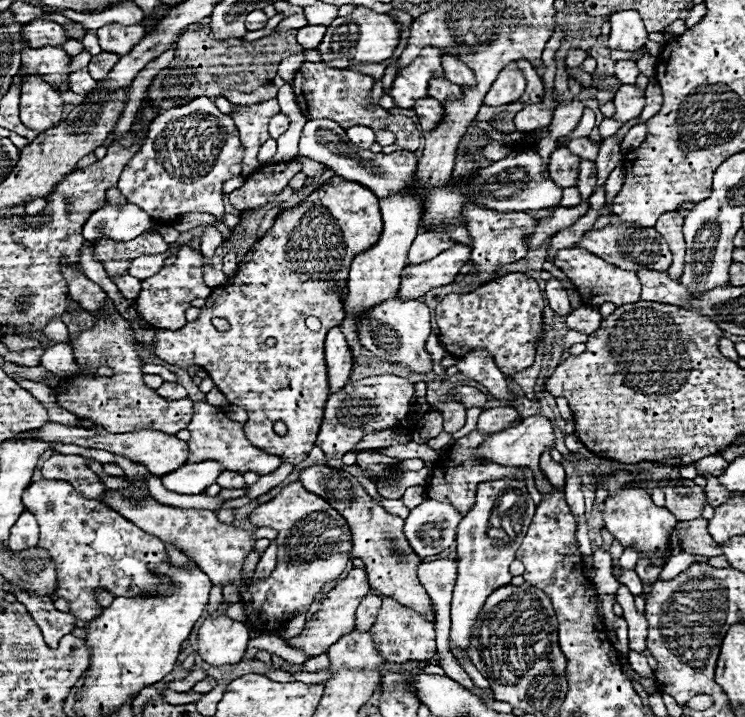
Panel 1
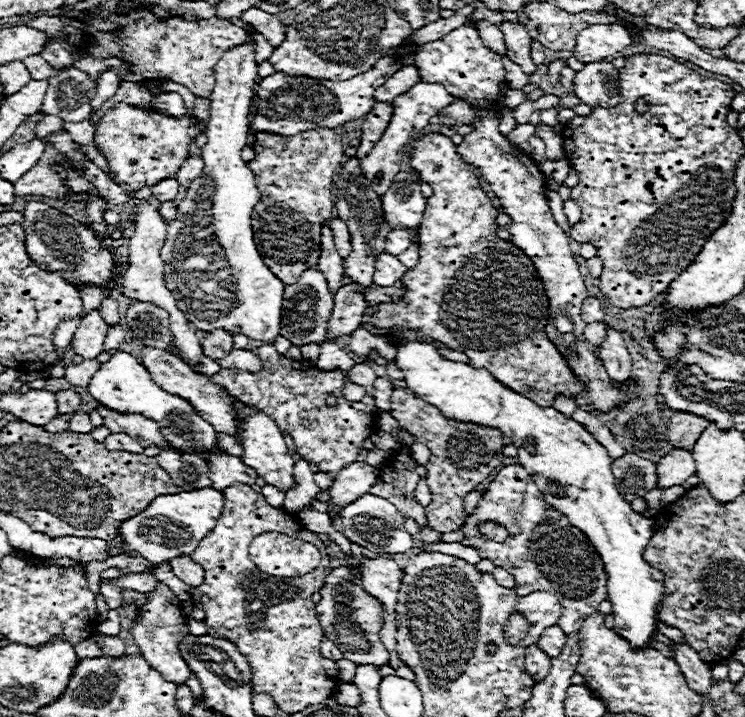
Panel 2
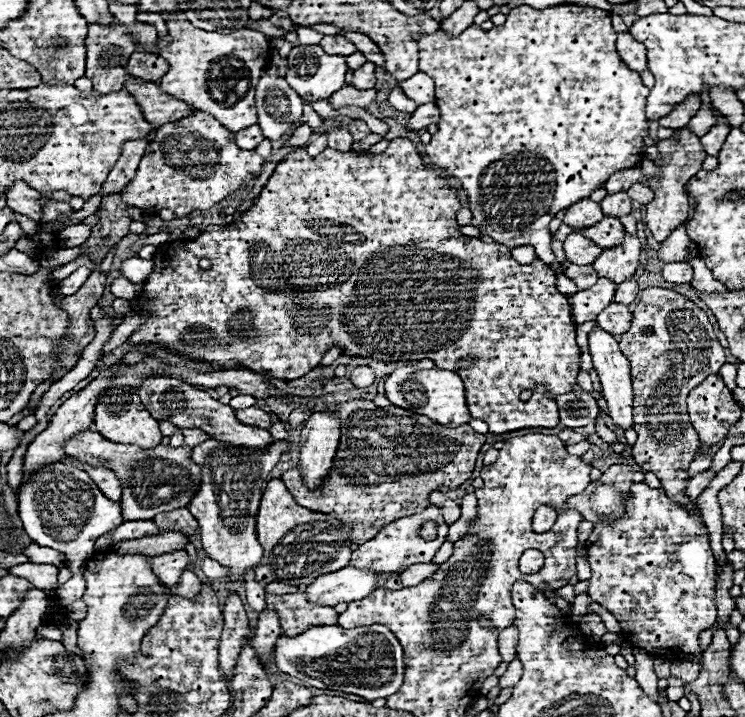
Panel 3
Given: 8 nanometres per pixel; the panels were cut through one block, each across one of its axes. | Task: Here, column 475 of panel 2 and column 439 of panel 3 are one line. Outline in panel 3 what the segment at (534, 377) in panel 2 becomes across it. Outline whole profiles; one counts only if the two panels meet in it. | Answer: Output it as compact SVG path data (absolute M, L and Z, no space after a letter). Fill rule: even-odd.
M394 138L390 140L390 146L382 152L382 154L370 154L370 152L340 152L340 150L332 150L332 148L326 148L324 152L320 152L318 156L308 156L305 147L296 148L292 154L288 154L280 164L278 168L274 170L274 174L270 176L268 184L264 186L262 194L258 196L258 200L254 202L254 206L244 214L240 216L236 222L224 226L224 228L218 228L218 226L208 226L196 240L174 240L174 242L166 242L166 244L160 244L156 254L154 254L154 272L148 276L146 284L144 284L144 290L142 290L142 308L140 308L140 314L142 312L152 312L152 316L130 336L130 342L132 344L156 344L160 348L168 348L172 352L178 352L178 354L186 354L190 358L198 358L198 360L204 360L204 362L210 362L210 364L226 364L226 366L242 366L246 370L254 370L254 372L260 372L268 378L276 378L276 380L296 380L296 378L302 378L306 376L312 368L316 368L322 360L322 356L326 354L326 350L330 350L332 346L342 346L342 350L350 356L370 356L370 358L376 358L376 360L382 360L382 362L408 362L408 360L434 360L436 366L440 368L448 368L448 370L454 370L456 374L460 374L460 378L464 380L464 386L466 386L466 400L468 400L468 408L472 412L472 418L478 418L478 420L484 420L490 428L492 434L504 434L504 432L514 432L514 430L522 430L522 428L554 428L558 424L558 408L556 408L556 396L564 394L564 392L572 392L574 384L576 384L576 376L580 372L580 348L576 344L576 324L572 320L572 310L570 310L570 304L568 304L568 298L564 294L560 294L556 290L556 276L554 276L554 270L544 264L542 260L534 260L530 264L518 264L512 256L510 256L510 250L504 246L504 244L496 244L496 242L484 242L484 240L478 240L478 238L468 238L464 234L460 234L460 224L456 222L456 214L462 210L462 204L458 200L458 194L456 190L448 184L448 180L438 172L438 168L434 166L428 166L424 164L420 152L416 150L414 142L408 140L408 138ZM200 258L208 258L212 264L208 270L202 270L198 266L198 260ZM466 356L472 356L472 364L468 368L460 368L458 362Z

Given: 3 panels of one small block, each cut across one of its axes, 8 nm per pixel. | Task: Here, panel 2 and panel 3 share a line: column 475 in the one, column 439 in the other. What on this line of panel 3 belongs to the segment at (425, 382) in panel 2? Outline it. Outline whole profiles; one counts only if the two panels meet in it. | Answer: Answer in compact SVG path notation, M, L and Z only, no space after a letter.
M402 366L386 376L384 390L386 390L386 398L398 408L420 412L444 426L468 424L472 420L470 410L466 406L466 398L464 398L464 384L456 372L442 370L436 366L430 370L414 370L412 366Z

